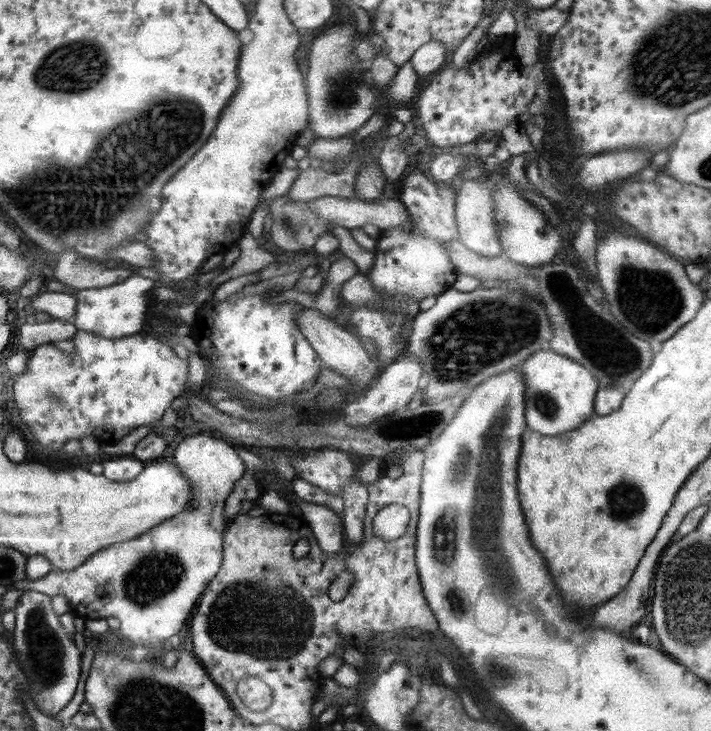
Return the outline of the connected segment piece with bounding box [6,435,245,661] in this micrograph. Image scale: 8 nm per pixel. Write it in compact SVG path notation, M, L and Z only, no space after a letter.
M206 435L187 436L174 450L175 465L179 471L191 482L193 488L193 502L184 512L160 524L154 525L144 534L136 536L134 540L119 542L95 552L74 570L63 571L52 568L44 577L37 580L18 580L8 588L10 590L32 590L42 592L46 596L65 596L68 599L69 612L86 620L97 618L108 619L110 616L120 621L119 634L127 645L138 645L145 642L150 650L147 658L160 658L163 651L163 640L178 634L184 622L190 618L195 610L200 594L220 570L223 561L223 534L229 524L224 518L224 502L234 484L244 476L244 463L236 448L222 440Z

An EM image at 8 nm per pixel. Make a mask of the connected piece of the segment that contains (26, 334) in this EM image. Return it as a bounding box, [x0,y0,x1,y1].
[18,318,77,352]

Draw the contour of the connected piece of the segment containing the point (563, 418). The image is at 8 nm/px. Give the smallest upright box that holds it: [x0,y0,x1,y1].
[518,349,600,436]

